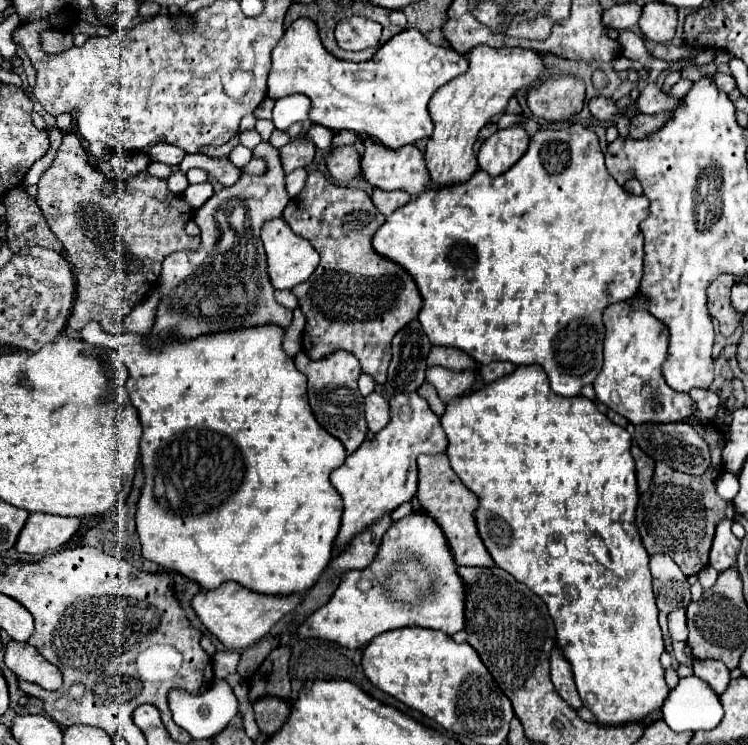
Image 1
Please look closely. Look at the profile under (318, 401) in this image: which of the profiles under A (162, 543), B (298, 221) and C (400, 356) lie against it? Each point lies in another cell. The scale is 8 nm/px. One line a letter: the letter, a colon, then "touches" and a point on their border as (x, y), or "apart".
A: touches (311, 409)
B: touches (334, 352)
C: apart

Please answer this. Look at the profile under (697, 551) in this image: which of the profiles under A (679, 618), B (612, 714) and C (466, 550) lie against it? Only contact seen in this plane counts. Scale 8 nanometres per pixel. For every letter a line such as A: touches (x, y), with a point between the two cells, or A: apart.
A: apart
B: touches (637, 529)
C: apart

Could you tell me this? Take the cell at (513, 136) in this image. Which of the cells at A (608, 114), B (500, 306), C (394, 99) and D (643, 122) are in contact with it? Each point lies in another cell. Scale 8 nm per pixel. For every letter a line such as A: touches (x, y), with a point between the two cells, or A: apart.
A: apart
B: touches (509, 167)
C: apart
D: apart

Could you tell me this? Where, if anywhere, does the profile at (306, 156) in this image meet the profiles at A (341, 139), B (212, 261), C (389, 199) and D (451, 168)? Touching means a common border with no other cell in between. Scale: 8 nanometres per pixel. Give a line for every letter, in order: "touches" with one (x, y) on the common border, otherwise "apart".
A: apart
B: touches (280, 162)
C: apart
D: apart

